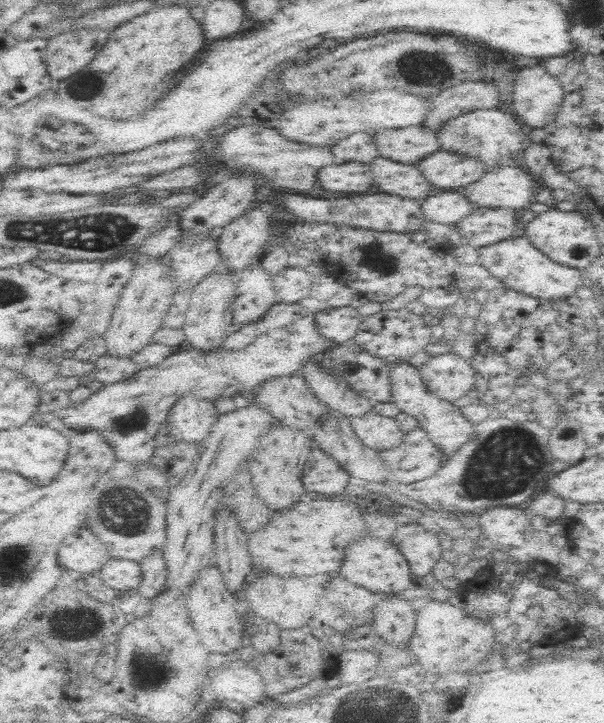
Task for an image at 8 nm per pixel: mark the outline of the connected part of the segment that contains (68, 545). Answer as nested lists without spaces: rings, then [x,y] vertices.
[[[84,527],[65,538],[64,544],[58,550],[60,568],[74,570],[80,575],[98,573],[108,560],[111,560],[111,556],[106,544]]]

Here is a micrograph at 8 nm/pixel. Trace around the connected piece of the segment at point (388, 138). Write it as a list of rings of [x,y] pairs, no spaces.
[[[424,125],[377,130],[371,137],[376,156],[399,164],[416,165],[441,149],[434,131]]]

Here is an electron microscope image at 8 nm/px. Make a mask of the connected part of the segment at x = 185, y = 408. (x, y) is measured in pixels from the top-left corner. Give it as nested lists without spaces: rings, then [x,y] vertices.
[[[186,393],[173,404],[165,431],[182,441],[199,444],[223,412],[221,404]]]

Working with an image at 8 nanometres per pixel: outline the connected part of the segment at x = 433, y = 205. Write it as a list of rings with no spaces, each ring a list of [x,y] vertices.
[[[435,190],[420,202],[420,208],[428,227],[447,235],[456,222],[472,212],[473,206],[468,197],[457,190]]]

